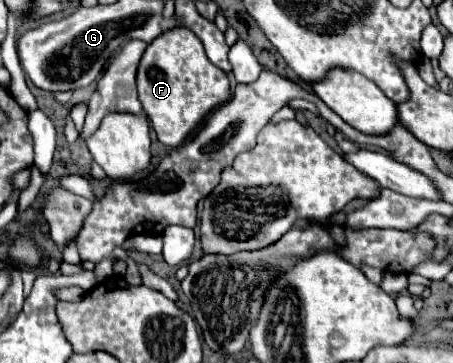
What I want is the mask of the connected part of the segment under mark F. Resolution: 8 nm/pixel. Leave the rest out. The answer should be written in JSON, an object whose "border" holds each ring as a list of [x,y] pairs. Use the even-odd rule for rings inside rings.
{"border":[[[183,26],[163,32],[147,46],[137,70],[137,90],[159,142],[169,148],[183,146],[199,122],[231,98],[227,74],[209,62],[201,40]]]}

